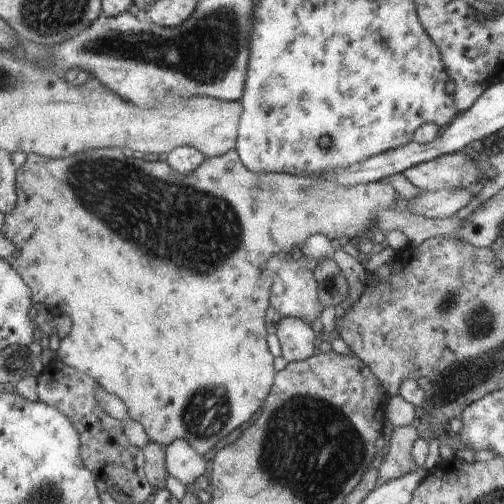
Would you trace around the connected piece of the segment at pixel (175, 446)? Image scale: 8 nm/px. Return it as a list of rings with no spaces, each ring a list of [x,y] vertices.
[[[174,439],[165,450],[167,474],[178,478],[184,486],[192,486],[197,478],[204,474],[204,455],[198,454],[188,442]]]

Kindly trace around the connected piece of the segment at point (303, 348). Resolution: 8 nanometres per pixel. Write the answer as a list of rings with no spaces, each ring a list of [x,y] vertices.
[[[292,316],[282,317],[276,327],[276,336],[280,342],[282,349],[282,358],[289,363],[295,363],[307,359],[316,349],[318,336],[314,327],[306,323],[302,323],[300,318],[292,318]]]

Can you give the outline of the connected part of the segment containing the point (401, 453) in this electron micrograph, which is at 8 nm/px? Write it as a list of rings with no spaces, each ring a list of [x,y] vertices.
[[[414,424],[393,428],[388,446],[384,451],[384,460],[378,468],[379,483],[404,476],[408,470],[419,467],[410,455],[412,444],[418,438],[418,432]]]

